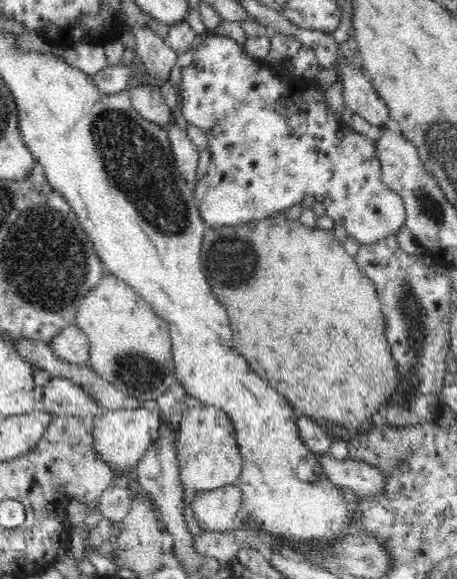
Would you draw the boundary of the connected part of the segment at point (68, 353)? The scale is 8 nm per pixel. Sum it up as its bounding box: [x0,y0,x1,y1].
[48,324,89,364]

